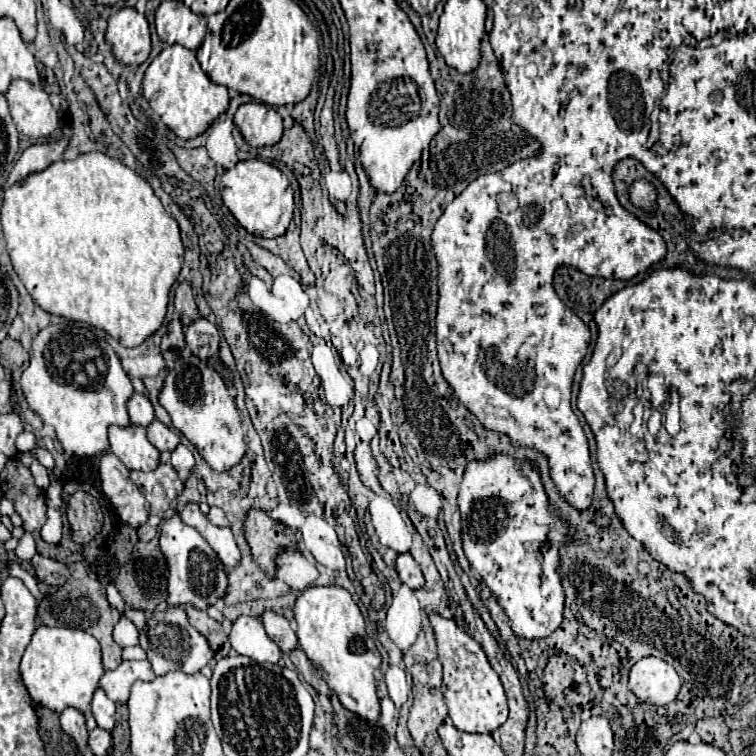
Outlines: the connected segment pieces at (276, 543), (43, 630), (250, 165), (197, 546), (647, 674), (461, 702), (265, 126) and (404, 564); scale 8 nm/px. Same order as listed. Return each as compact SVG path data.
M248 510L244 518L244 536L258 566L274 576L274 558L280 548L296 548L296 538L282 522L272 520L264 510Z
M40 626L36 628L32 642L28 644L22 662L20 662L22 680L40 706L46 706L54 712L62 712L68 706L78 710L88 710L92 702L92 694L98 688L98 680L104 674L102 658L100 658L100 644L90 634L74 628L50 628Z
M244 160L226 170L220 180L220 196L224 206L234 214L234 218L254 236L276 238L286 232L292 220L294 194L290 182L282 170L268 162Z
M172 512L170 518L162 524L160 550L164 552L168 570L170 570L168 602L172 606L194 604L196 608L206 610L210 604L214 604L218 598L224 596L224 590L228 584L226 584L226 572L224 572L222 562L218 560L210 544L200 536L200 532L182 522L178 512Z
M642 658L632 666L628 686L642 702L664 706L676 700L680 692L680 676L660 658Z
M430 614L430 624L438 642L438 660L444 666L444 684L442 694L448 706L448 716L452 724L462 732L490 734L502 726L508 718L506 694L498 674L486 660L486 654L480 650L480 644L474 642L454 620L446 620L438 614Z
M262 102L242 104L234 114L234 124L242 132L244 140L254 148L272 146L282 138L280 114Z
M400 554L396 560L396 572L400 576L400 580L410 586L410 588L422 588L424 586L424 576L420 566L416 564L416 560L410 554Z

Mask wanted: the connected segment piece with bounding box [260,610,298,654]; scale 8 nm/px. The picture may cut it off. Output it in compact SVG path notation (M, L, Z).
M264 610L260 620L262 620L264 628L266 628L266 634L276 642L276 646L284 654L292 652L298 646L298 638L296 638L294 630L290 628L290 622L284 616L280 616L280 614L272 612L272 610Z

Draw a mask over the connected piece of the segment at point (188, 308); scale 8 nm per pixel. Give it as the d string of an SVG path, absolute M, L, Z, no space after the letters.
M188 282L178 284L178 288L174 292L174 306L176 306L176 312L182 316L184 322L192 322L200 316L198 308L196 308L196 302L194 302L192 288L190 288Z

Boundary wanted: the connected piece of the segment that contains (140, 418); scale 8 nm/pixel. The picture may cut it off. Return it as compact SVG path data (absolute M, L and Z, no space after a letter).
M134 392L130 396L128 414L130 414L130 422L138 424L138 426L148 426L154 420L154 408L152 408L150 400L140 392Z

